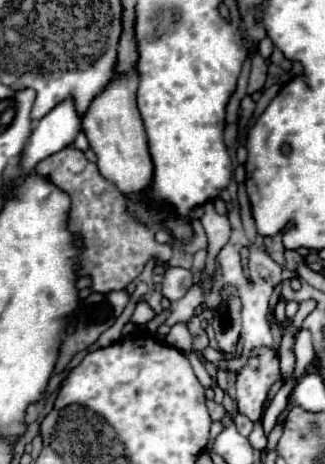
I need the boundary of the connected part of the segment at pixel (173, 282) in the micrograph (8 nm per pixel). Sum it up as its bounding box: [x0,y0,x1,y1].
[162,268,192,302]

